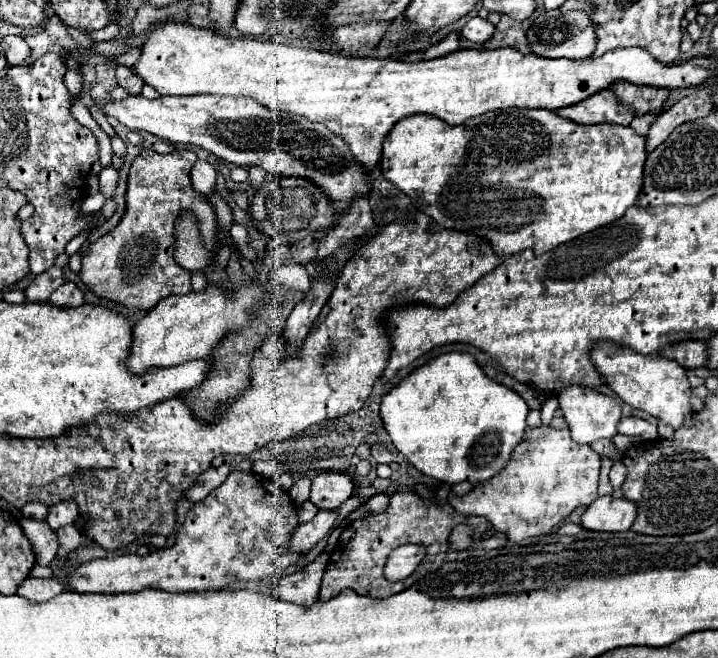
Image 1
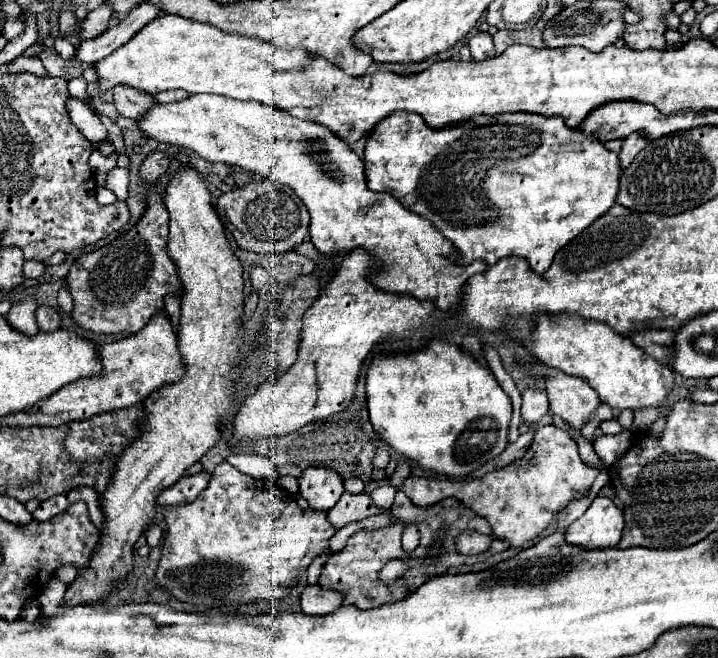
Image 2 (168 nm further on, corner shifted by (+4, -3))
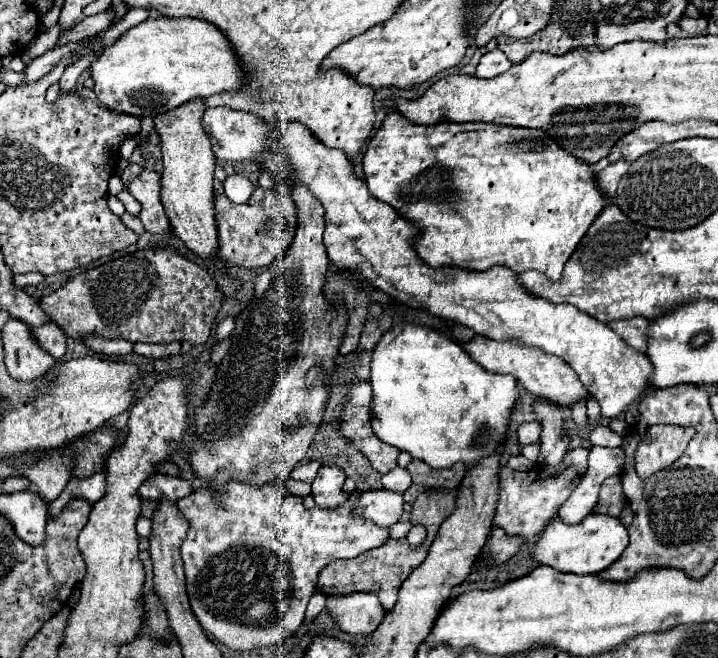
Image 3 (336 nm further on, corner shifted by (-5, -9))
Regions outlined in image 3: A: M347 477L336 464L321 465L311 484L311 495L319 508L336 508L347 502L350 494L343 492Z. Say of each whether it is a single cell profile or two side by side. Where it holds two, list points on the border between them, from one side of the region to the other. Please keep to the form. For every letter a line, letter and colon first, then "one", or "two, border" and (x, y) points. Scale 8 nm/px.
A: one

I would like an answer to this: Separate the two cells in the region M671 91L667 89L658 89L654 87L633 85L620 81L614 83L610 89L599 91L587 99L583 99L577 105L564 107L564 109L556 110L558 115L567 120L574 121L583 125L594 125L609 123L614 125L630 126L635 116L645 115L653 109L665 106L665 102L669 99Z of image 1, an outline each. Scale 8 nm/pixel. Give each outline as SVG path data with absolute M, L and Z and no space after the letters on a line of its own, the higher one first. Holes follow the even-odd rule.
M626 81L614 83L610 90L617 94L622 103L631 106L638 116L645 115L653 109L664 107L671 93L667 89L633 85L626 83Z
M610 89L599 91L577 105L564 107L556 112L567 120L583 125L609 123L630 126L637 116L636 111L626 103L622 103L617 94Z

